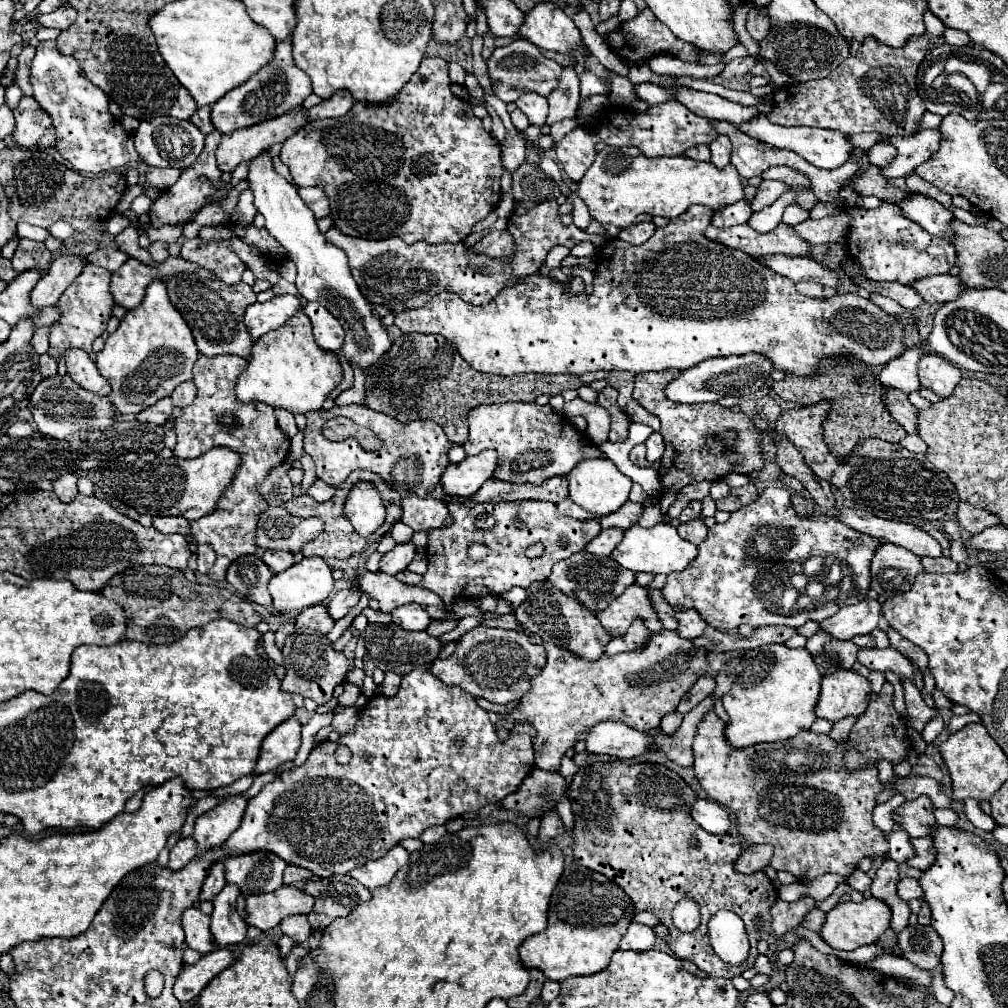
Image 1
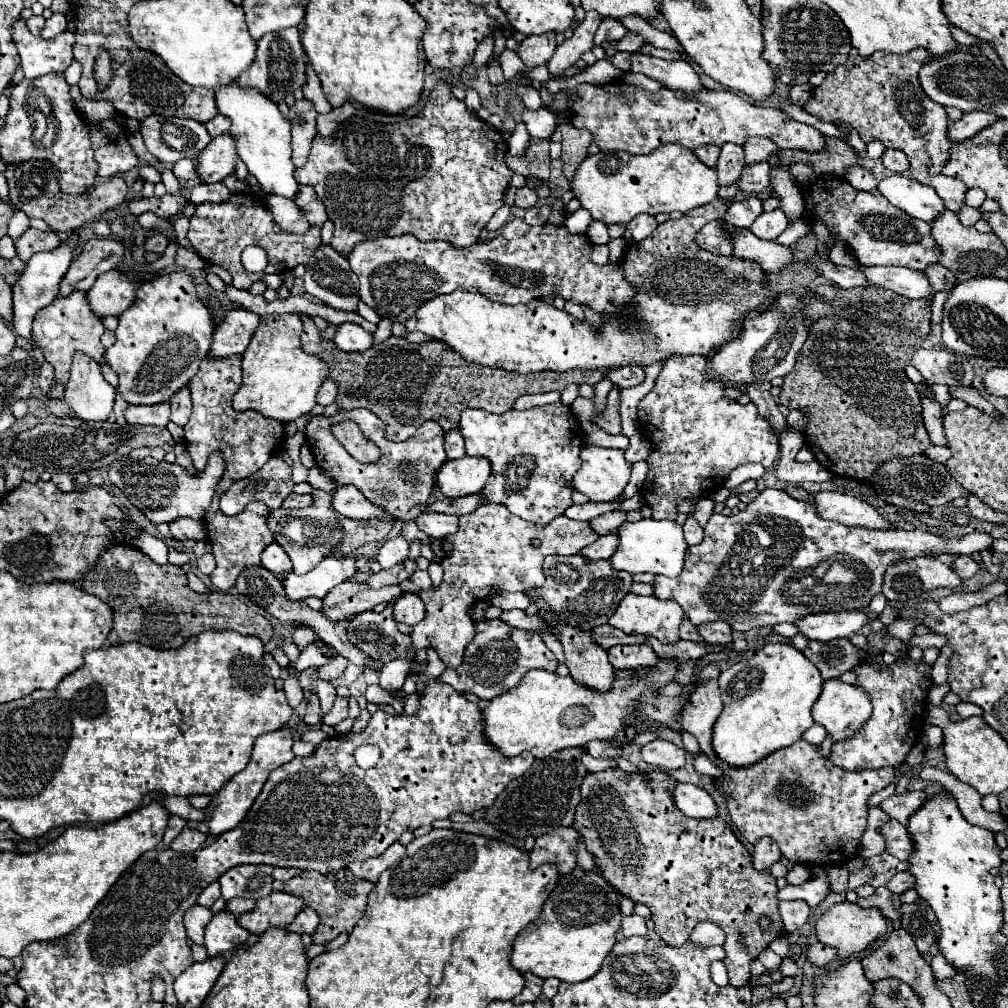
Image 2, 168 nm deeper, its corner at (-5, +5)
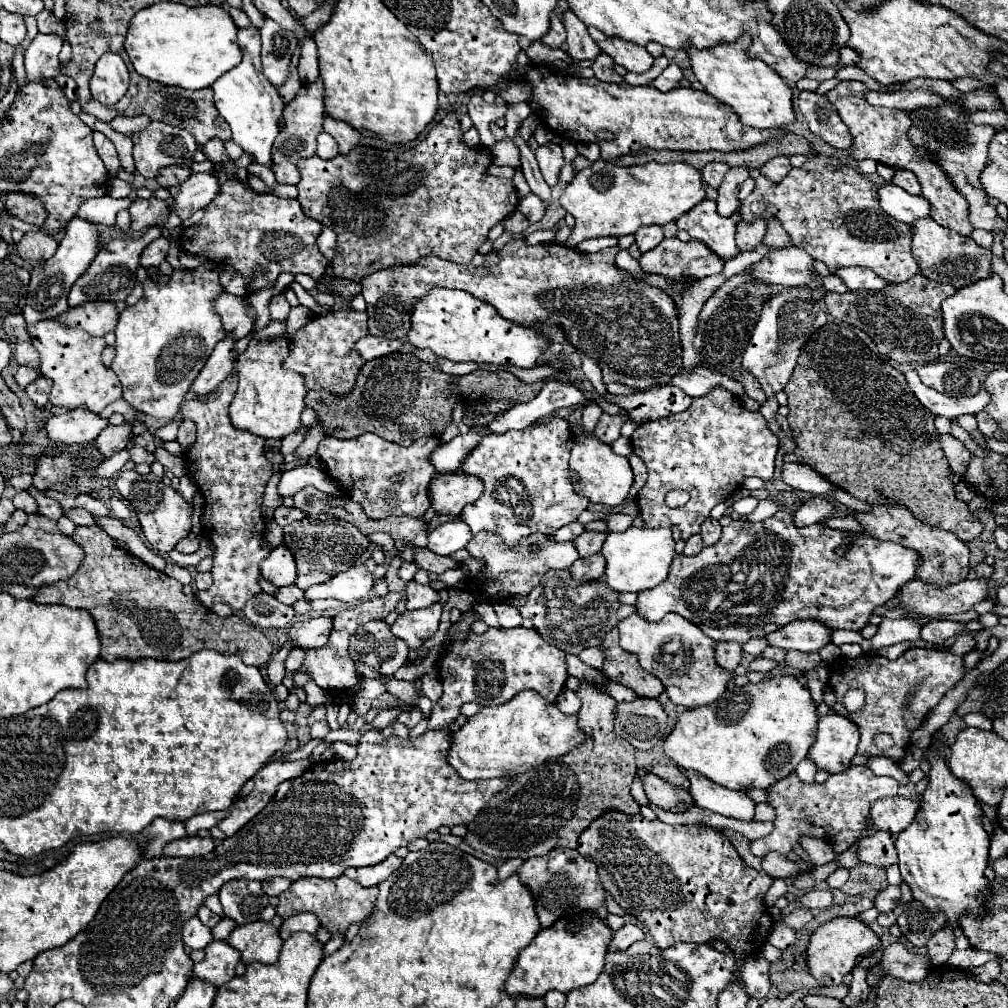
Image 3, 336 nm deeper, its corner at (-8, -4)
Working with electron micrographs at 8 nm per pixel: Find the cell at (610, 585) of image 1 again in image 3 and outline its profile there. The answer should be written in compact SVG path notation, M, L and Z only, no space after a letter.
M552 569L542 575L542 581L526 597L526 605L520 607L522 617L534 621L534 629L550 645L562 651L578 655L586 647L600 645L606 633L618 625L620 593L614 593L606 581L590 581L590 585L578 585L570 577L568 569Z

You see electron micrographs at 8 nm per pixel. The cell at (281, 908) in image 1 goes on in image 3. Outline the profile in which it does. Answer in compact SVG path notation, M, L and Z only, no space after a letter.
M274 917L272 921L256 921L256 923L248 923L248 925L238 925L228 941L230 945L234 945L234 949L238 949L242 953L242 961L254 963L274 963L278 961L280 949L282 949L282 939L278 929L282 927L282 917Z

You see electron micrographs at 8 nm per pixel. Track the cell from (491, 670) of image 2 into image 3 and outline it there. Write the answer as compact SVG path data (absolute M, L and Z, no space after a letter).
M514 627L514 629L488 629L478 635L472 633L468 639L454 643L446 649L444 659L438 667L438 677L442 681L442 697L434 703L428 729L450 727L464 703L478 703L482 707L492 707L510 701L524 689L536 689L548 701L556 701L558 693L564 689L568 671L564 661L564 651L542 641L534 629Z

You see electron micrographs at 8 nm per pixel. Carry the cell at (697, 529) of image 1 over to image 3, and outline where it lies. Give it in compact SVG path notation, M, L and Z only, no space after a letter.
M694 535L694 537L690 537L690 539L686 541L686 547L684 547L682 553L688 555L688 557L690 557L690 555L698 555L698 553L702 551L702 547L704 547L704 545L702 545L702 537L700 537L700 535Z

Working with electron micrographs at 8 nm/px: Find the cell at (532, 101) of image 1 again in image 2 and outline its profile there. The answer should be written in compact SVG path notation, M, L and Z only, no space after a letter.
M539 108L535 112L525 110L523 118L525 118L525 126L527 126L531 138L535 138L535 140L551 140L553 132L559 124L557 116L551 114L549 110L545 110L545 108Z

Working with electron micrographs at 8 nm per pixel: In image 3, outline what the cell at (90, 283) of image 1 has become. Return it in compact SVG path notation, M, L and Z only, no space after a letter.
M58 319L40 321L38 325L28 325L32 345L40 353L42 375L54 381L50 403L58 407L88 407L100 413L106 405L122 397L122 387L118 375L102 363L102 351L106 347L104 339L88 335L84 329L66 327Z

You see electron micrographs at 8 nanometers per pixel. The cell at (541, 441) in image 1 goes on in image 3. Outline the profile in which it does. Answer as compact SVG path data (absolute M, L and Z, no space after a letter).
M552 417L546 425L528 425L526 429L506 431L502 435L488 433L486 425L480 425L480 423L474 423L472 429L474 433L482 433L482 441L478 443L478 449L470 451L466 461L462 461L460 471L480 477L484 481L484 493L476 503L464 507L460 519L472 529L474 535L478 531L494 531L502 535L506 545L516 545L520 537L532 535L536 531L546 533L546 535L556 533L560 527L576 521L578 515L588 507L590 501L574 491L572 473L568 465L570 449L574 445L574 435L566 419Z

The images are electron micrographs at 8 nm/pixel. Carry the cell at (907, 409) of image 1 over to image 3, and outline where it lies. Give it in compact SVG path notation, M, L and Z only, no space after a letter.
M938 435L938 441L942 445L942 451L946 455L946 459L950 461L950 469L962 477L966 471L966 465L970 461L970 451L964 447L964 443L960 443L956 437L952 435Z

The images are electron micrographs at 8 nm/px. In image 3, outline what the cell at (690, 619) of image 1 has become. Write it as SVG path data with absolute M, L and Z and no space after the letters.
M734 641L716 643L716 663L722 669L734 671L736 665L740 663L740 655L742 655L742 649L740 649L738 643L734 643Z

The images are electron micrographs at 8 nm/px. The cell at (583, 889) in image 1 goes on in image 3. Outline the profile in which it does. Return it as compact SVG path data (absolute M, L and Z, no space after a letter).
M572 913L560 917L552 927L542 929L528 947L518 953L518 959L506 979L506 991L510 995L544 997L556 989L568 993L572 989L590 985L604 969L604 957L614 931L596 913Z

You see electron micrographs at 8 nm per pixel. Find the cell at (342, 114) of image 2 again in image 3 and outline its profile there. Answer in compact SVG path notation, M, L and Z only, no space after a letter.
M322 131L318 135L318 149L316 149L316 155L322 157L322 159L332 159L338 155L338 143L334 141L334 137L326 131Z

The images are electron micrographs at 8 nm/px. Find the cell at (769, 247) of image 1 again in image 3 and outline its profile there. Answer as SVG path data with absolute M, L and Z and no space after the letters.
M676 237L664 239L654 251L644 253L638 261L644 271L668 275L672 279L678 279L680 275L704 279L724 269L724 261L712 249L706 249L702 241L690 239L684 243Z

